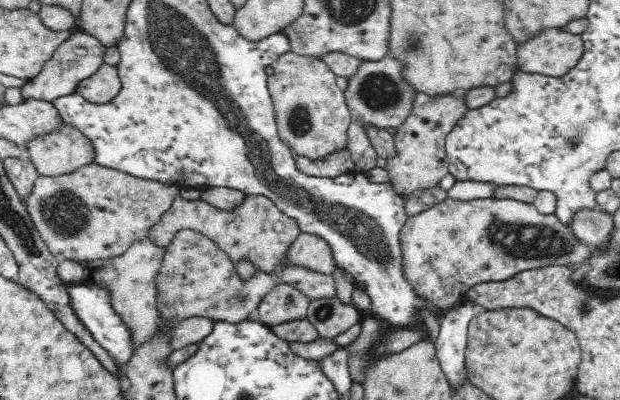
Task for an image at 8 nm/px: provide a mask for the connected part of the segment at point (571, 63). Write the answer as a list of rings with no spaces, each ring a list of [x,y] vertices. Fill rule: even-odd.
[[[562,28],[542,29],[528,41],[518,42],[518,67],[526,73],[562,76],[578,63],[583,54],[583,41],[579,35]]]

